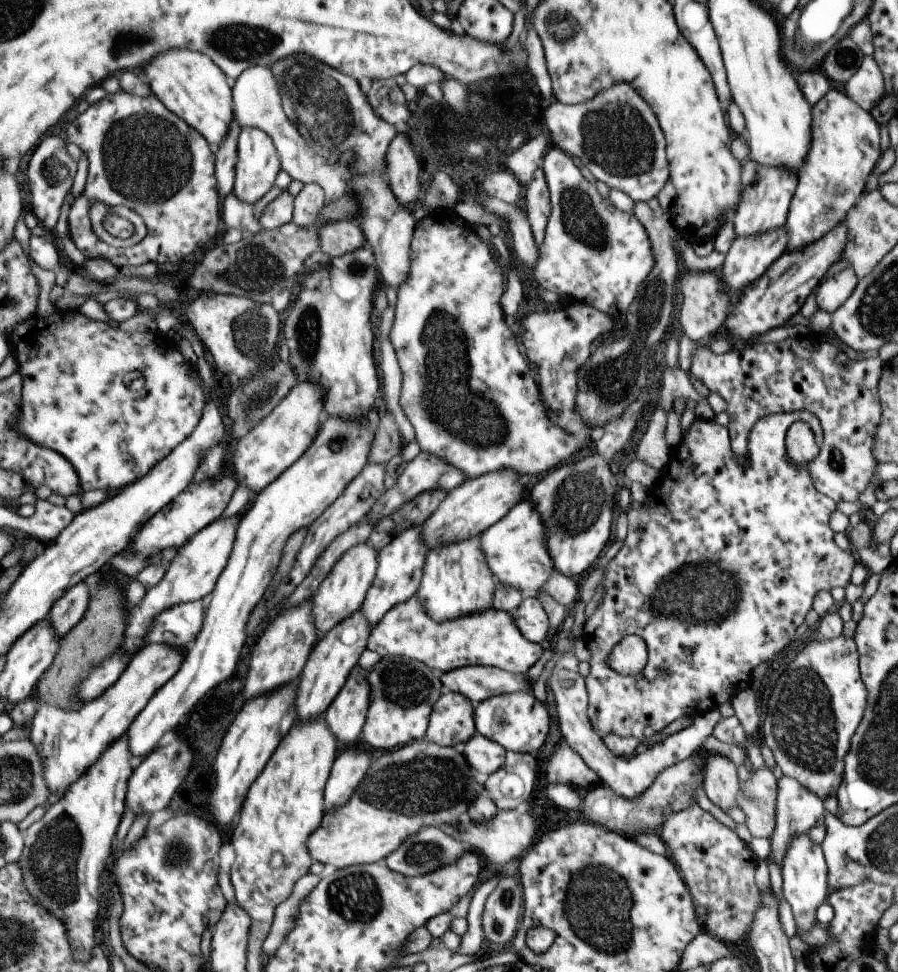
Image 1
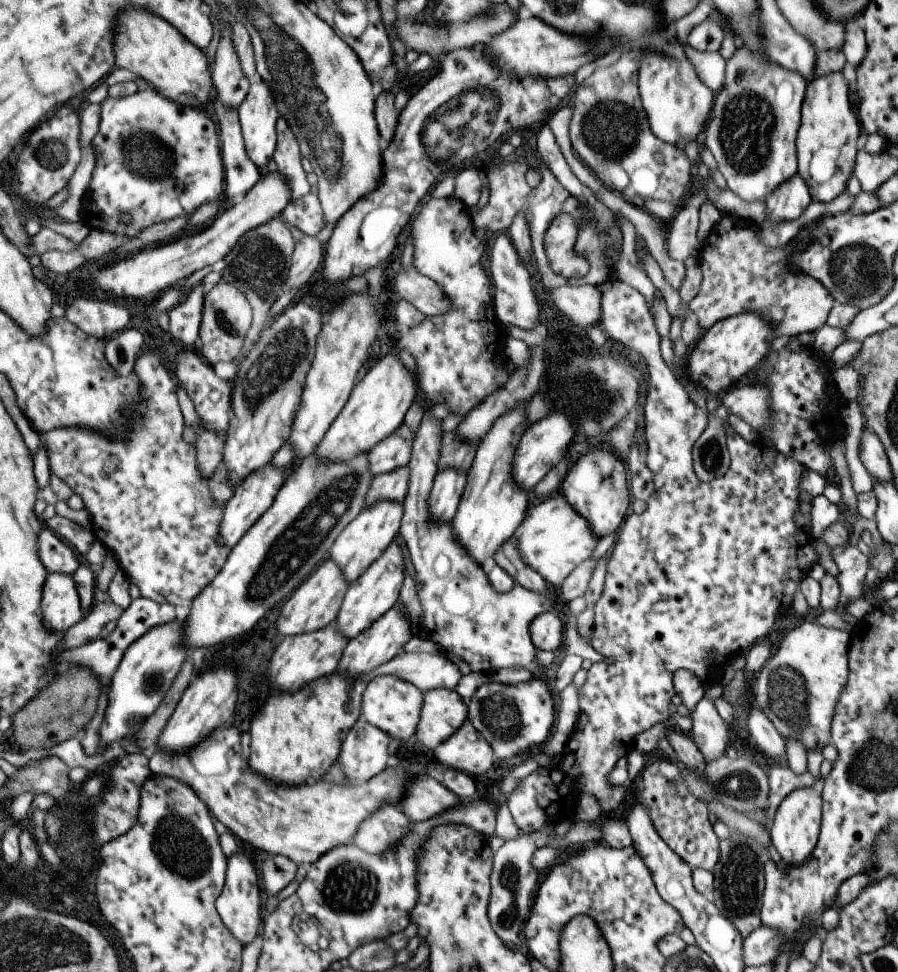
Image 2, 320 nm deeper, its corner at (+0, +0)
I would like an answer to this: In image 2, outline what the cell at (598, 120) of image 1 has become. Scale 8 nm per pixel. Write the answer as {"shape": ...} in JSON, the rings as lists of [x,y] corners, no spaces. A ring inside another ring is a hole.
{"shape":[[[617,48],[611,50],[611,52],[605,53],[601,56],[601,60],[597,62],[595,70],[593,73],[587,76],[579,85],[575,85],[573,92],[573,100],[571,100],[571,110],[572,117],[570,118],[570,123],[568,126],[568,137],[570,140],[570,145],[574,154],[581,160],[585,167],[587,167],[592,174],[597,177],[601,184],[608,190],[615,193],[619,193],[625,200],[631,201],[633,196],[639,196],[643,201],[646,202],[647,199],[657,199],[665,202],[680,203],[684,198],[689,185],[692,183],[692,179],[689,176],[689,170],[691,170],[691,162],[677,145],[672,145],[656,137],[649,128],[648,120],[646,119],[646,114],[642,109],[642,104],[640,103],[640,96],[638,93],[638,65],[640,64],[640,58],[638,57],[637,49],[625,50],[625,48]]]}

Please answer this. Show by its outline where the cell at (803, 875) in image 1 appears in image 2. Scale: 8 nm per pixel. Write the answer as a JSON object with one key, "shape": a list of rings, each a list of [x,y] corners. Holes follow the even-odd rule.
{"shape":[[[813,787],[797,788],[779,802],[773,820],[769,824],[768,834],[770,843],[785,864],[799,866],[811,854],[820,829],[820,814],[820,793]]]}

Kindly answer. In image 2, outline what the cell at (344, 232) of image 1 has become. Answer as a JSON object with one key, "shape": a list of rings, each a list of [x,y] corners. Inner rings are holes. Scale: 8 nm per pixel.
{"shape":[[[309,193],[303,198],[292,200],[282,212],[282,218],[305,235],[315,236],[326,224],[324,210],[317,194]]]}

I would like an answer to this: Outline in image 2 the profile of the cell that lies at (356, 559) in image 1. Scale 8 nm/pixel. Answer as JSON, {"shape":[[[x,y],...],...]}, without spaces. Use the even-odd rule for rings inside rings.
{"shape":[[[379,501],[365,507],[362,513],[343,533],[333,545],[333,558],[344,570],[350,584],[365,574],[369,565],[388,548],[392,540],[399,533],[400,521],[403,519],[402,502]]]}

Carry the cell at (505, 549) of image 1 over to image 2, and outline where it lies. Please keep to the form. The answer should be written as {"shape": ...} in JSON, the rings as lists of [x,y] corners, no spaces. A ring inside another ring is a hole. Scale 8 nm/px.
{"shape":[[[561,494],[557,498],[532,501],[515,530],[515,536],[522,561],[536,570],[551,589],[559,587],[573,568],[591,556],[599,539],[593,531],[590,532],[589,523],[571,508]]]}

